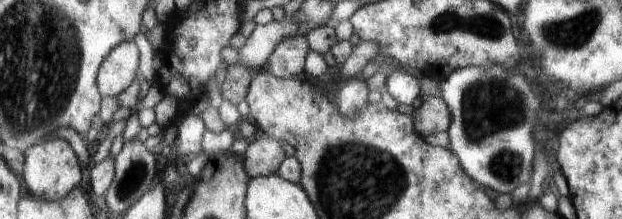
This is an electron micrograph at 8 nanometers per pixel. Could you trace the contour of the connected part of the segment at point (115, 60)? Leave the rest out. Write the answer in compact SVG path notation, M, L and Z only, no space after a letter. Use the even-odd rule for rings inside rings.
M134 40L124 41L109 55L99 75L103 97L122 95L140 77L140 47Z

